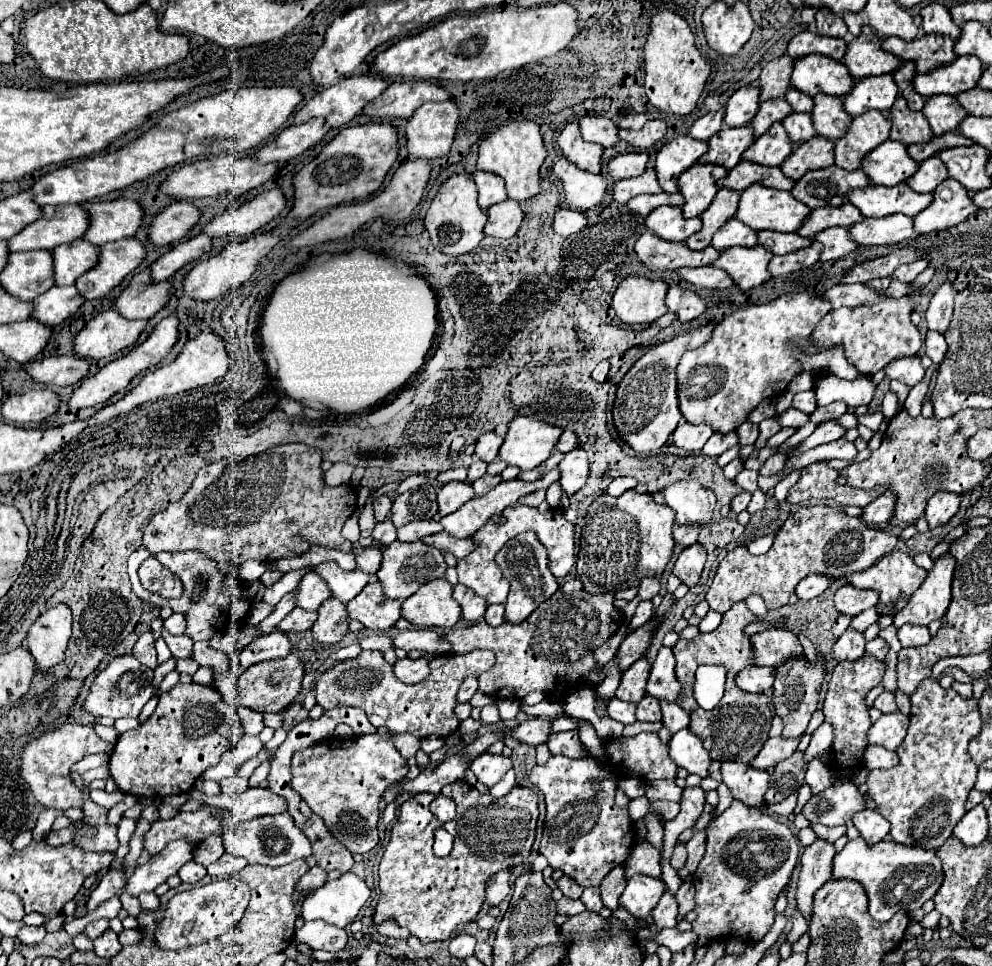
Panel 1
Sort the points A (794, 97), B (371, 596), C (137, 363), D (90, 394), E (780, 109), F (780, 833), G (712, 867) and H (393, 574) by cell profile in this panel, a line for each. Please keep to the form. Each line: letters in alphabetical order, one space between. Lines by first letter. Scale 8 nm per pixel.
A
B
C D
E
F G
H

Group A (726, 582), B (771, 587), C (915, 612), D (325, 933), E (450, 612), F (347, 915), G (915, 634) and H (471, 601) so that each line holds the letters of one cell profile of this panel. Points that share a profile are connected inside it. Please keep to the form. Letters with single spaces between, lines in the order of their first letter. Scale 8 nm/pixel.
A B
C
D
E
F
G
H

